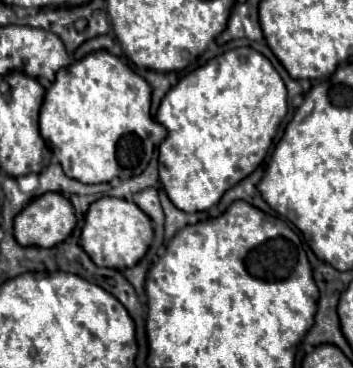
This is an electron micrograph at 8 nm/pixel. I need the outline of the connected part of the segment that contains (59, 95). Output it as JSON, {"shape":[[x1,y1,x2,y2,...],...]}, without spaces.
{"shape":[[107,50,91,52,57,72,41,106,39,128,63,172,83,184,141,174,165,136,151,116,151,86]]}

